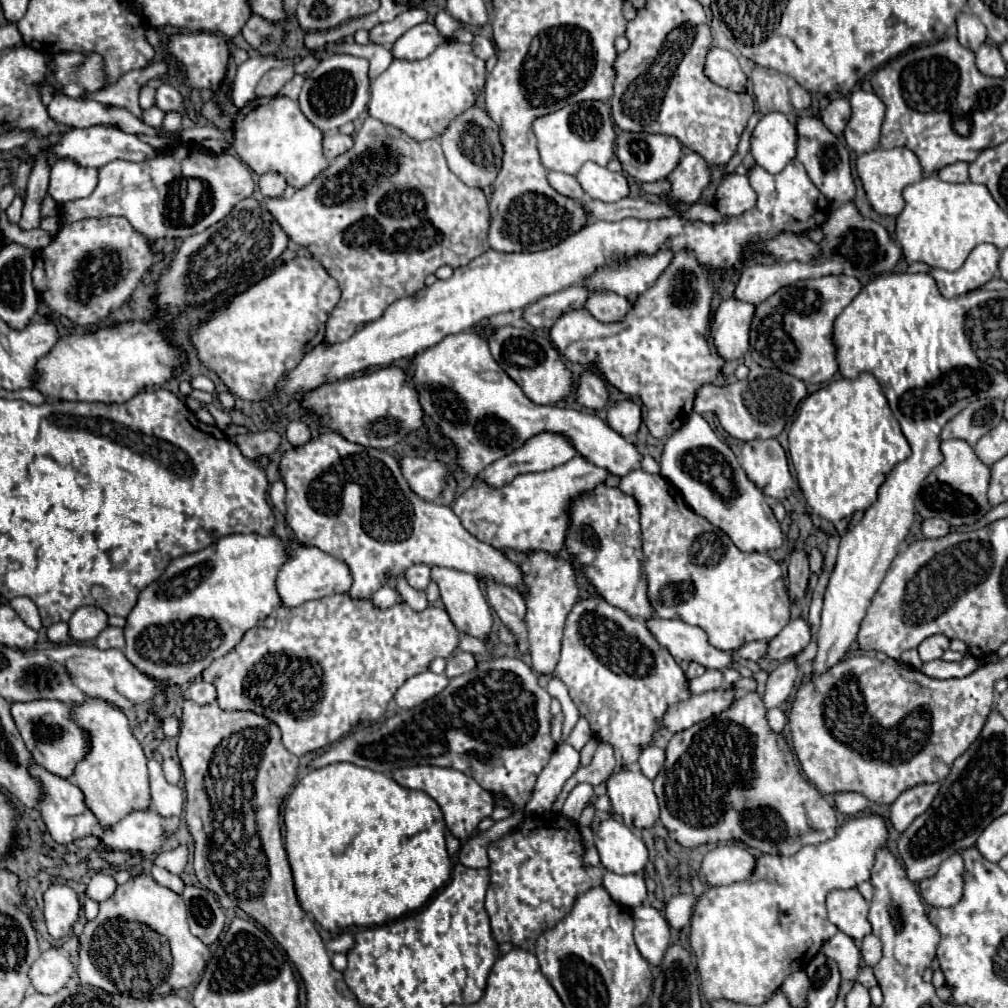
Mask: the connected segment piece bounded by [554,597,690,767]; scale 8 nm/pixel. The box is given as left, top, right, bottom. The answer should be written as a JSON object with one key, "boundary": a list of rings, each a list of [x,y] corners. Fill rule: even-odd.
{"boundary":[[[602,597],[584,599],[572,607],[566,619],[562,655],[554,669],[554,675],[566,683],[574,705],[582,715],[590,719],[594,735],[614,747],[620,767],[626,767],[638,759],[642,747],[650,743],[652,733],[660,729],[658,719],[666,713],[666,709],[676,701],[690,697],[684,671],[672,659],[672,655],[666,653],[666,649],[662,649],[652,635],[648,635],[644,621],[638,617],[630,617],[618,607],[608,605]]]}

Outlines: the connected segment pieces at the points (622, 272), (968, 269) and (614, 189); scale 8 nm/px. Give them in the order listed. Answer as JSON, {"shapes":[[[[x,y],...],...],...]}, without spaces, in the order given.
{"shapes":[[[[658,251],[654,257],[636,257],[616,267],[604,267],[588,279],[588,287],[594,291],[614,291],[622,297],[636,297],[658,281],[670,261],[670,251]]],[[[978,245],[966,259],[966,263],[958,271],[932,269],[932,277],[938,283],[938,289],[944,297],[958,297],[968,291],[974,291],[986,285],[996,277],[1000,251],[994,245]]],[[[592,161],[580,167],[576,179],[582,185],[582,189],[588,193],[588,197],[604,203],[620,201],[628,195],[628,183],[622,173],[612,173],[606,167],[600,167],[598,163]]]]}

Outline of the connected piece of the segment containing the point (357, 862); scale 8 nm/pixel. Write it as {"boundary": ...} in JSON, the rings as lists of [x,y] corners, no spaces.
{"boundary":[[[332,763],[314,771],[308,771],[294,787],[294,791],[290,793],[288,801],[286,801],[286,809],[284,809],[284,827],[286,827],[286,835],[284,835],[284,847],[286,847],[286,855],[290,861],[290,869],[294,875],[294,887],[296,887],[296,897],[300,901],[300,907],[306,913],[312,913],[314,919],[328,931],[336,931],[336,929],[346,929],[350,925],[356,927],[372,927],[372,925],[382,925],[388,923],[392,919],[398,919],[400,915],[408,913],[408,911],[416,911],[420,909],[438,889],[444,887],[444,883],[450,879],[450,857],[446,853],[446,839],[444,839],[444,817],[442,811],[438,807],[438,803],[426,795],[424,791],[416,791],[416,789],[406,789],[402,785],[398,785],[394,779],[386,777],[384,773],[372,771],[372,769],[364,769],[358,765],[350,765],[350,763]]]}

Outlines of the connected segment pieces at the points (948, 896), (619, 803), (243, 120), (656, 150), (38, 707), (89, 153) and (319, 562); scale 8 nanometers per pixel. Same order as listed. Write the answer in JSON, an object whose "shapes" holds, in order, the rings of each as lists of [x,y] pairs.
{"shapes":[[[[956,853],[946,859],[936,877],[930,881],[920,881],[920,895],[932,907],[950,907],[962,899],[962,857]]],[[[618,769],[606,781],[612,813],[626,825],[644,829],[658,821],[658,801],[652,781],[640,771]]],[[[282,95],[256,97],[238,111],[234,117],[234,151],[254,173],[280,173],[296,189],[308,185],[328,165],[322,155],[322,131],[304,117],[296,101]]],[[[620,131],[616,137],[616,157],[622,163],[622,169],[632,175],[636,181],[660,181],[666,179],[668,173],[678,165],[682,159],[682,145],[676,137],[668,135],[654,135],[654,133],[632,133]]],[[[38,699],[30,703],[12,703],[12,717],[16,721],[16,727],[32,753],[32,759],[48,769],[50,773],[70,779],[74,773],[74,767],[88,755],[90,751],[90,735],[74,721],[72,717],[72,705],[66,705],[62,701],[50,701],[50,699]]],[[[94,125],[88,129],[72,129],[50,149],[56,151],[58,157],[70,157],[84,167],[102,167],[116,159],[140,163],[140,161],[146,161],[146,159],[152,159],[152,157],[158,157],[164,153],[162,149],[156,149],[156,147],[144,143],[138,135],[126,133],[114,125]]],[[[284,539],[284,545],[288,549],[288,559],[284,561],[284,565],[280,567],[278,577],[276,577],[276,589],[278,589],[278,595],[284,605],[298,607],[304,601],[320,599],[320,597],[340,593],[340,591],[346,593],[350,589],[352,577],[350,577],[350,571],[346,569],[346,565],[342,565],[342,561],[330,557],[328,553],[322,553],[318,547],[298,543],[296,539]]]]}

